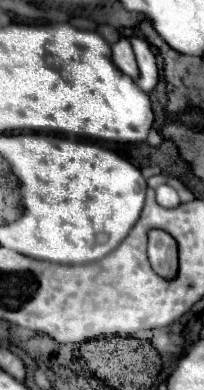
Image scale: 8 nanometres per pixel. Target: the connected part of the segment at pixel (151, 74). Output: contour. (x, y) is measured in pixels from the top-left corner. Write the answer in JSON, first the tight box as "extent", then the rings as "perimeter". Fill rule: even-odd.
{"extent":[130,38,158,94],"perimeter":[[[130,38],[134,54],[138,58],[138,68],[140,68],[140,78],[136,84],[148,94],[156,84],[158,84],[158,66],[156,66],[156,56],[150,50],[150,44],[140,38]]]}

